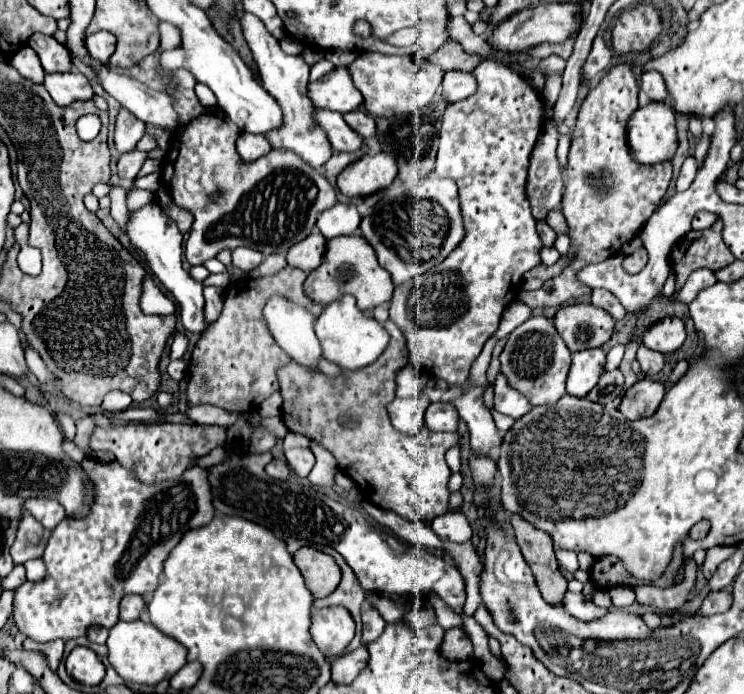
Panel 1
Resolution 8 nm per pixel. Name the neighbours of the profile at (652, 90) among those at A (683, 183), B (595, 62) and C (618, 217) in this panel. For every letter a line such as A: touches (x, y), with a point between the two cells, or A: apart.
A: apart
B: apart
C: touches (638, 82)

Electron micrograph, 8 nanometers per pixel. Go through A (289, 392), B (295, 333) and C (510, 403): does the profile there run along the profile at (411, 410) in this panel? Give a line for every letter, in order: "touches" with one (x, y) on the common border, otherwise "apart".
A: touches (393, 425)
B: apart
C: apart

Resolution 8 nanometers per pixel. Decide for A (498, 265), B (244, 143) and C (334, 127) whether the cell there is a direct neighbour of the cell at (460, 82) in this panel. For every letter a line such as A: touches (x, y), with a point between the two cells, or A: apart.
A: touches (472, 92)
B: apart
C: apart

